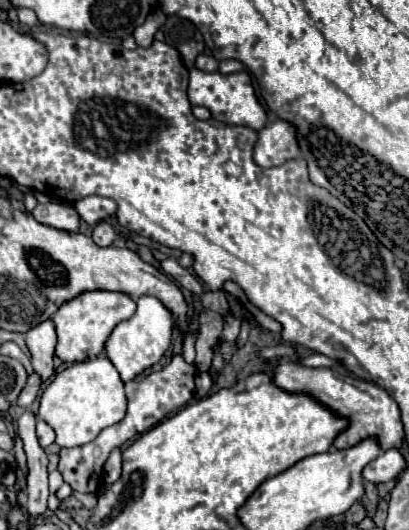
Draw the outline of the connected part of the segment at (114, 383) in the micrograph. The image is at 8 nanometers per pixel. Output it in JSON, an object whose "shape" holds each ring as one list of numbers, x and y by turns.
{"shape":[[99,355,81,363,73,363,57,373,45,387,39,401,39,417,53,427,59,447,77,447,91,443,105,427,121,421,127,411,123,381,113,363]]}

